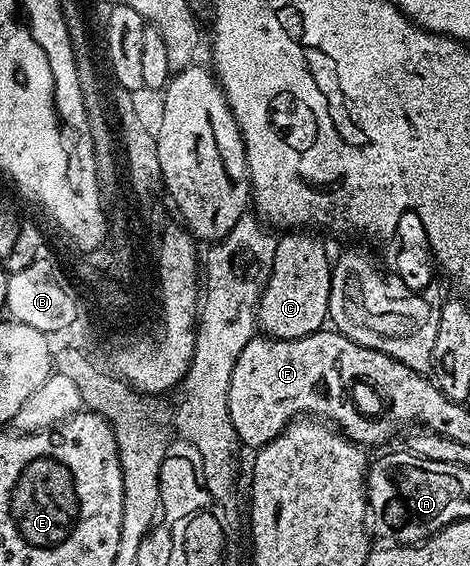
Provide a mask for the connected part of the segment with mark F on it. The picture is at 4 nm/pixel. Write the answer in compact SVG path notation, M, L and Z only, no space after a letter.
M334 328L318 330L304 338L285 340L284 338L269 338L254 336L241 348L241 356L237 356L237 364L233 364L233 376L229 380L227 399L229 400L229 416L235 429L235 434L244 447L258 448L273 440L292 420L300 416L314 416L334 424L351 442L357 442L364 448L379 446L397 434L397 428L386 416L366 418L355 407L351 399L352 387L342 383L338 375L338 367L343 365L350 356L357 353L355 343Z

